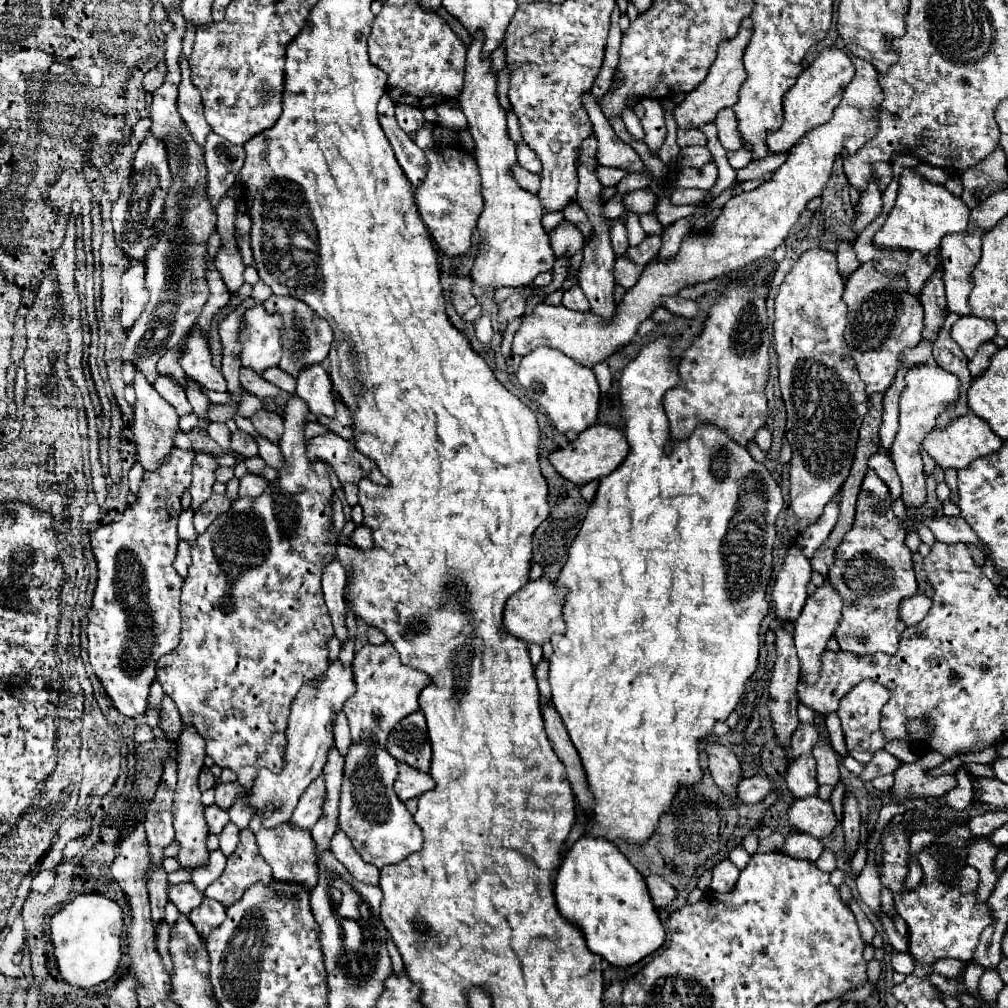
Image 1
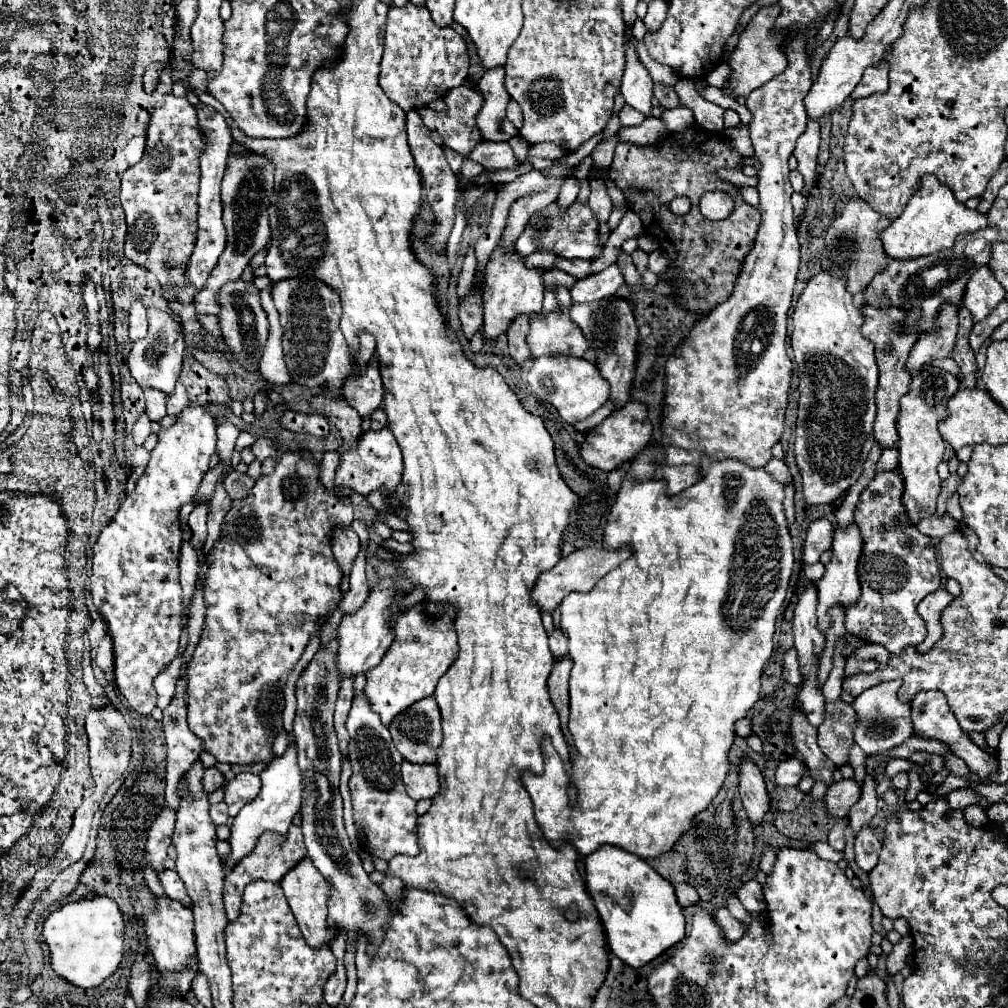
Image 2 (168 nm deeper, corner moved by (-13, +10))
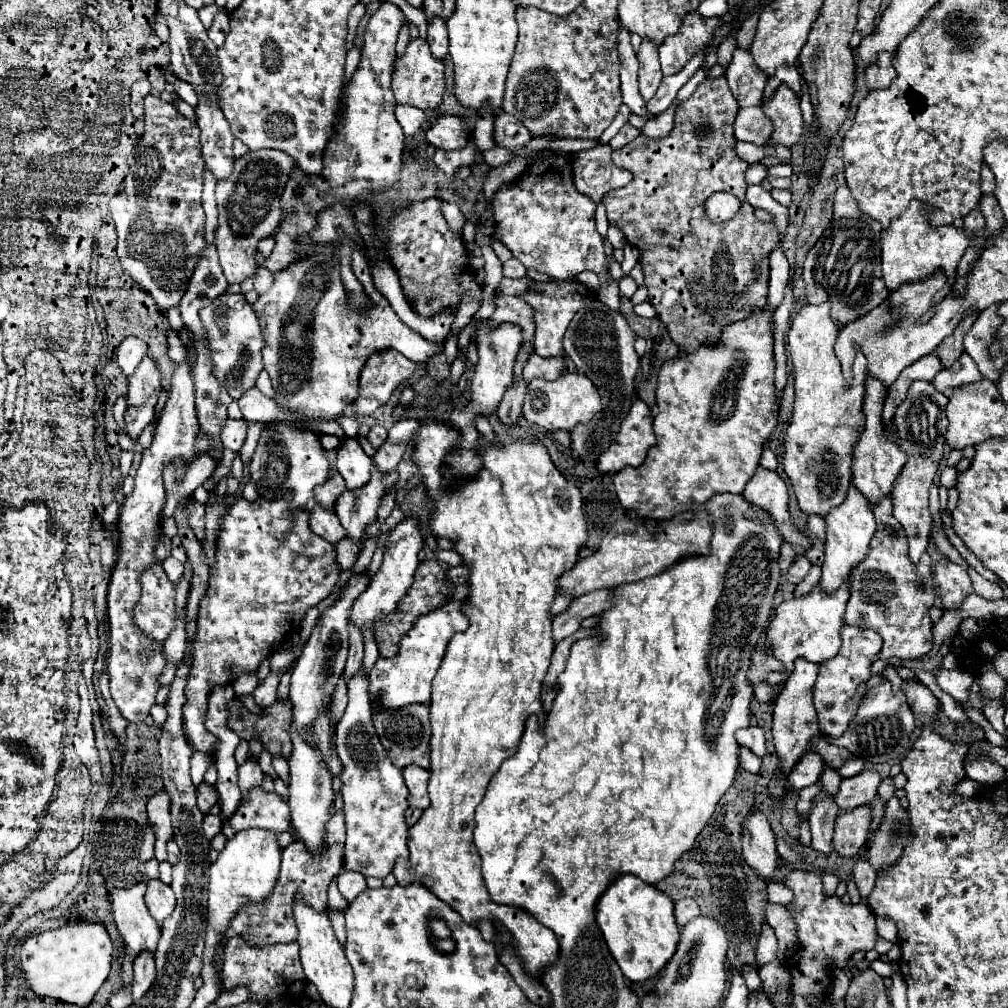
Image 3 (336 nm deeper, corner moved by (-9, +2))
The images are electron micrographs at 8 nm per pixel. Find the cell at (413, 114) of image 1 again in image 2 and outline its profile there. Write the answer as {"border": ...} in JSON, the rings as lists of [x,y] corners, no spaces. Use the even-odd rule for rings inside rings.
{"border":[[[466,86],[466,106],[452,106],[452,110],[434,112],[430,108],[418,110],[424,126],[432,132],[438,132],[444,140],[444,146],[452,148],[458,154],[468,156],[470,150],[482,140],[480,130],[476,126],[476,116],[482,108],[482,96]]]}

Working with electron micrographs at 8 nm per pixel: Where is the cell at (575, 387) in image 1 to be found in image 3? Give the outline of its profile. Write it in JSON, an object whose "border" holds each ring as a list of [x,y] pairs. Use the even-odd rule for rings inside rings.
{"border":[[[562,374],[552,382],[544,378],[530,380],[528,392],[524,396],[522,416],[528,420],[528,424],[540,426],[544,430],[572,430],[576,424],[588,422],[600,408],[600,394],[590,378],[586,378],[584,374]]]}

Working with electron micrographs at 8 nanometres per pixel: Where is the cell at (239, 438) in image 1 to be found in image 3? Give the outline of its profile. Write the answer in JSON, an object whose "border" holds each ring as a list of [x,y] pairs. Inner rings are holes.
{"border":[[[230,420],[226,422],[224,430],[222,430],[222,442],[226,448],[230,448],[232,452],[238,452],[246,440],[246,432],[248,432],[248,422],[246,420]]]}

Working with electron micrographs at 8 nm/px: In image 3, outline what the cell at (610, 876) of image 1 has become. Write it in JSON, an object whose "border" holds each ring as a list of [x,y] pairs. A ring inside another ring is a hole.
{"border":[[[620,874],[598,898],[596,924],[604,934],[610,954],[628,980],[644,982],[656,976],[674,956],[680,932],[674,920],[672,904],[674,902],[664,892],[642,882],[634,874]]]}

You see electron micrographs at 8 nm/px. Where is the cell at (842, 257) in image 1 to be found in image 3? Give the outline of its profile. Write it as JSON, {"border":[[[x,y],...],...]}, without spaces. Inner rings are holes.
{"border":[[[846,186],[838,188],[834,196],[834,218],[832,224],[824,230],[824,236],[810,248],[804,262],[804,282],[806,296],[810,304],[832,302],[832,318],[844,326],[854,318],[860,318],[878,302],[888,298],[888,288],[882,278],[880,268],[880,246],[878,234],[882,226],[862,216],[850,190]]]}

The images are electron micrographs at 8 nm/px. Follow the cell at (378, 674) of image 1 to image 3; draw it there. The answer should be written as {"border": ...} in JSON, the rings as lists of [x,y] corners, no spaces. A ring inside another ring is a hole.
{"border":[[[448,602],[428,614],[422,614],[414,626],[402,636],[398,644],[398,654],[392,658],[378,658],[370,672],[370,702],[384,710],[398,710],[408,704],[428,704],[430,702],[430,684],[442,664],[444,652],[450,638],[458,630],[468,628],[468,618],[458,610],[460,602]]]}

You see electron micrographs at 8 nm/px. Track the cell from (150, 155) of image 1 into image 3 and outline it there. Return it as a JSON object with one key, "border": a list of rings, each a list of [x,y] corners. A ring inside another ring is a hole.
{"border":[[[158,96],[144,98],[144,134],[130,166],[128,176],[122,182],[122,192],[110,200],[110,212],[118,230],[118,258],[122,270],[132,276],[140,288],[144,288],[162,310],[180,304],[186,290],[186,282],[198,262],[204,242],[204,210],[202,210],[202,148],[198,140],[198,126],[180,116],[172,104],[162,102]]]}

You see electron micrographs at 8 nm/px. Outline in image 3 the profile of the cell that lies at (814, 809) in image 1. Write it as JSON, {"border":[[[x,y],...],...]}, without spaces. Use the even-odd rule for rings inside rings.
{"border":[[[862,770],[860,774],[842,780],[842,788],[834,796],[834,800],[836,800],[840,810],[850,812],[850,810],[854,810],[858,806],[868,804],[876,796],[878,784],[880,784],[878,772]]]}

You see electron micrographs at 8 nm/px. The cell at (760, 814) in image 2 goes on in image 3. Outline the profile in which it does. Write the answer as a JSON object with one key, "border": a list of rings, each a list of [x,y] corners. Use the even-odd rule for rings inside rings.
{"border":[[[760,810],[748,812],[742,822],[742,850],[748,866],[762,876],[764,880],[772,880],[774,868],[778,866],[776,854],[776,838]]]}

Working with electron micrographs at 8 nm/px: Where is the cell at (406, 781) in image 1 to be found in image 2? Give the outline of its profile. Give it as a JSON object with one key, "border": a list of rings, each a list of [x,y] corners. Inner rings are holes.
{"border":[[[404,760],[402,762],[402,780],[404,780],[406,792],[414,800],[434,798],[440,790],[436,764],[412,764],[412,762]]]}

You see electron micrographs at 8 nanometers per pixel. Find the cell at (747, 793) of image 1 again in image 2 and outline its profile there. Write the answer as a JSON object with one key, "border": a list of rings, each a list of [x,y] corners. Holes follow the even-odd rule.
{"border":[[[788,758],[784,762],[780,762],[778,770],[776,770],[776,784],[778,786],[796,786],[800,782],[800,778],[804,776],[806,766],[802,760],[798,758]]]}

